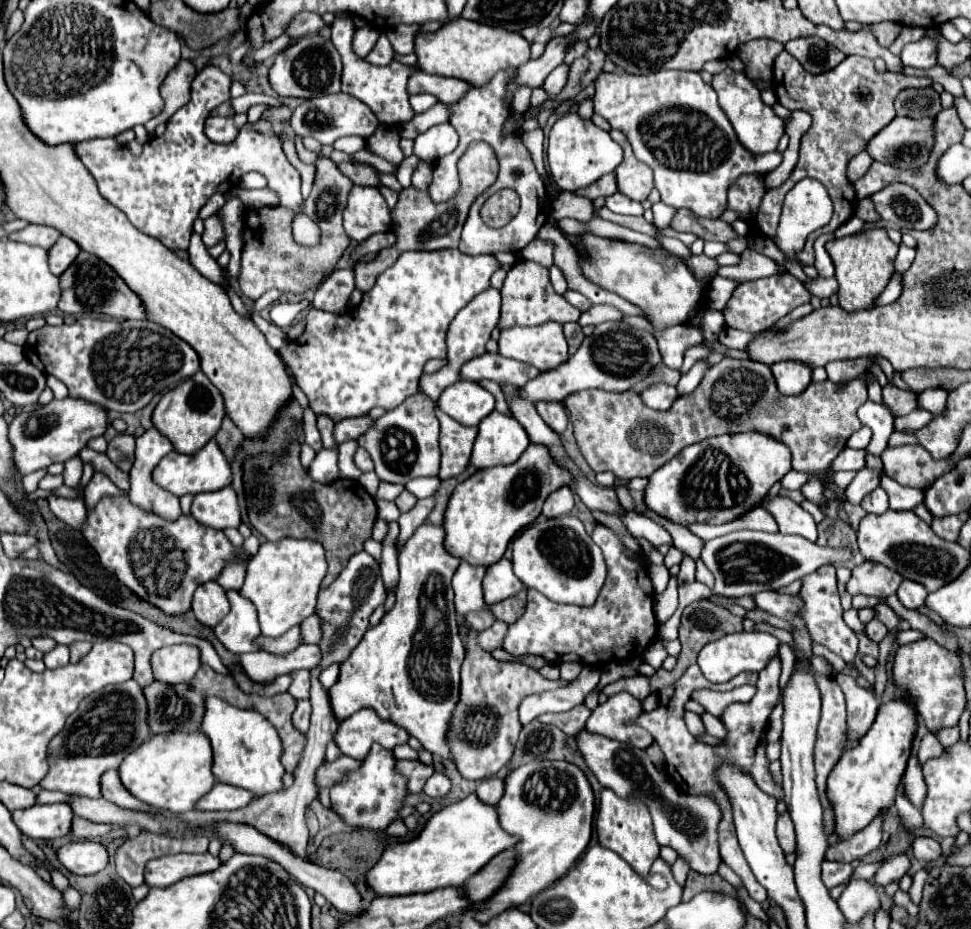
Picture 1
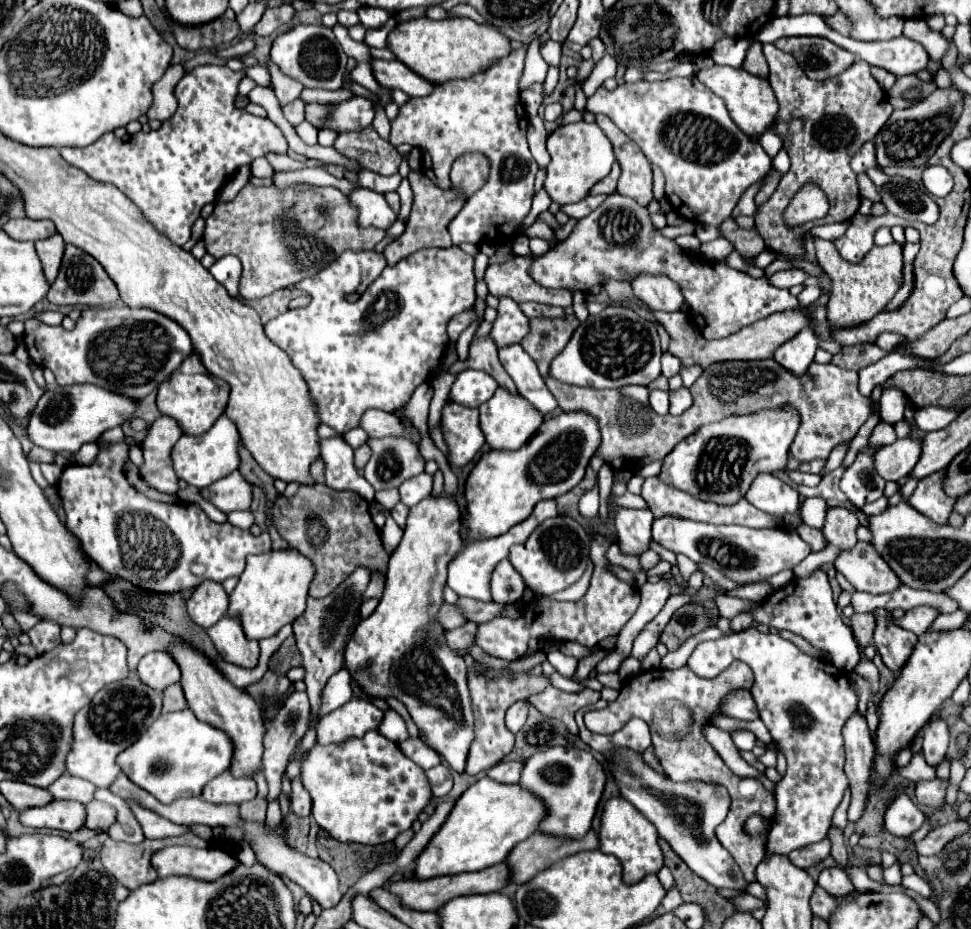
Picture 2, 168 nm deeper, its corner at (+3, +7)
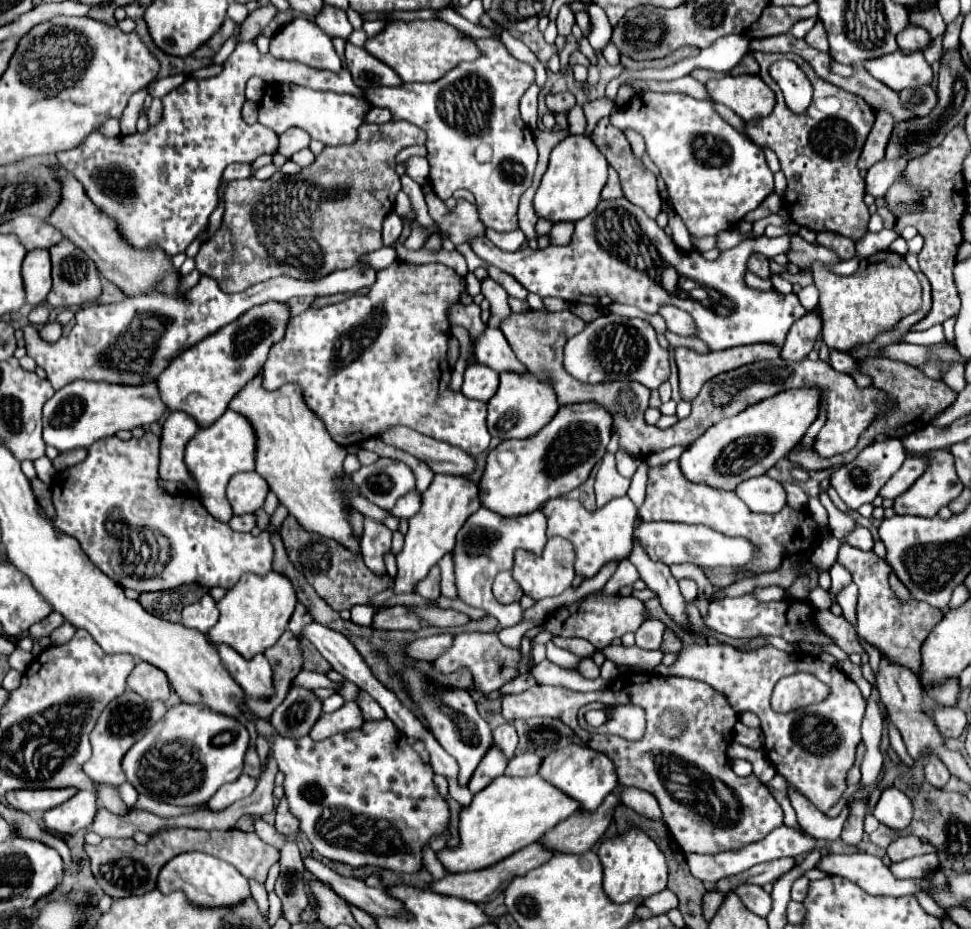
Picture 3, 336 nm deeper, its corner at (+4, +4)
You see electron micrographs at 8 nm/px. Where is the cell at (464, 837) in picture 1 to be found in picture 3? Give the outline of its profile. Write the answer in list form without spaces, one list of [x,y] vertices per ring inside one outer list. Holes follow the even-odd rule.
[[[501,775],[491,785],[487,785],[483,791],[479,791],[473,797],[473,803],[467,809],[461,811],[461,819],[459,819],[461,845],[455,847],[455,849],[445,847],[437,857],[447,867],[449,873],[485,869],[485,867],[495,865],[501,859],[513,855],[515,851],[527,847],[529,843],[539,841],[549,829],[553,829],[559,821],[563,821],[569,815],[573,815],[577,809],[579,809],[579,801],[575,801],[569,795],[563,795],[563,791],[551,787],[551,783],[547,783],[541,775],[531,775],[531,777],[507,777],[507,775]]]

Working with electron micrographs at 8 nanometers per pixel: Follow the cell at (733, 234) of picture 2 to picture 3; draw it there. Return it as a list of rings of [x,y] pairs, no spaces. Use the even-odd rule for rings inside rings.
[[[755,253],[755,255],[751,255],[751,259],[749,259],[749,263],[747,263],[747,271],[751,271],[751,273],[755,273],[757,277],[761,277],[761,279],[769,279],[769,275],[771,275],[771,271],[769,271],[769,259],[763,255],[759,255],[759,253]]]

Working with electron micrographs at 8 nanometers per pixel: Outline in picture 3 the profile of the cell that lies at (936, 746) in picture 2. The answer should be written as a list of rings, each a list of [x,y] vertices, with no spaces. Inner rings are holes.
[[[931,757],[929,763],[925,765],[925,781],[937,789],[943,789],[943,785],[949,781],[949,777],[951,777],[951,773],[947,771],[947,767],[939,759]]]

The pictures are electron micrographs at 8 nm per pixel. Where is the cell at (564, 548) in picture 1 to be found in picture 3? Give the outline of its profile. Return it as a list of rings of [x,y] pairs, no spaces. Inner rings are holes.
[[[555,537],[555,539],[547,541],[541,557],[535,557],[529,551],[517,551],[515,565],[513,565],[511,573],[513,573],[513,579],[521,585],[523,593],[529,595],[531,599],[539,601],[539,599],[545,599],[545,597],[557,597],[565,589],[571,587],[571,581],[575,577],[573,561],[575,561],[575,553],[573,553],[571,543],[563,537]]]

